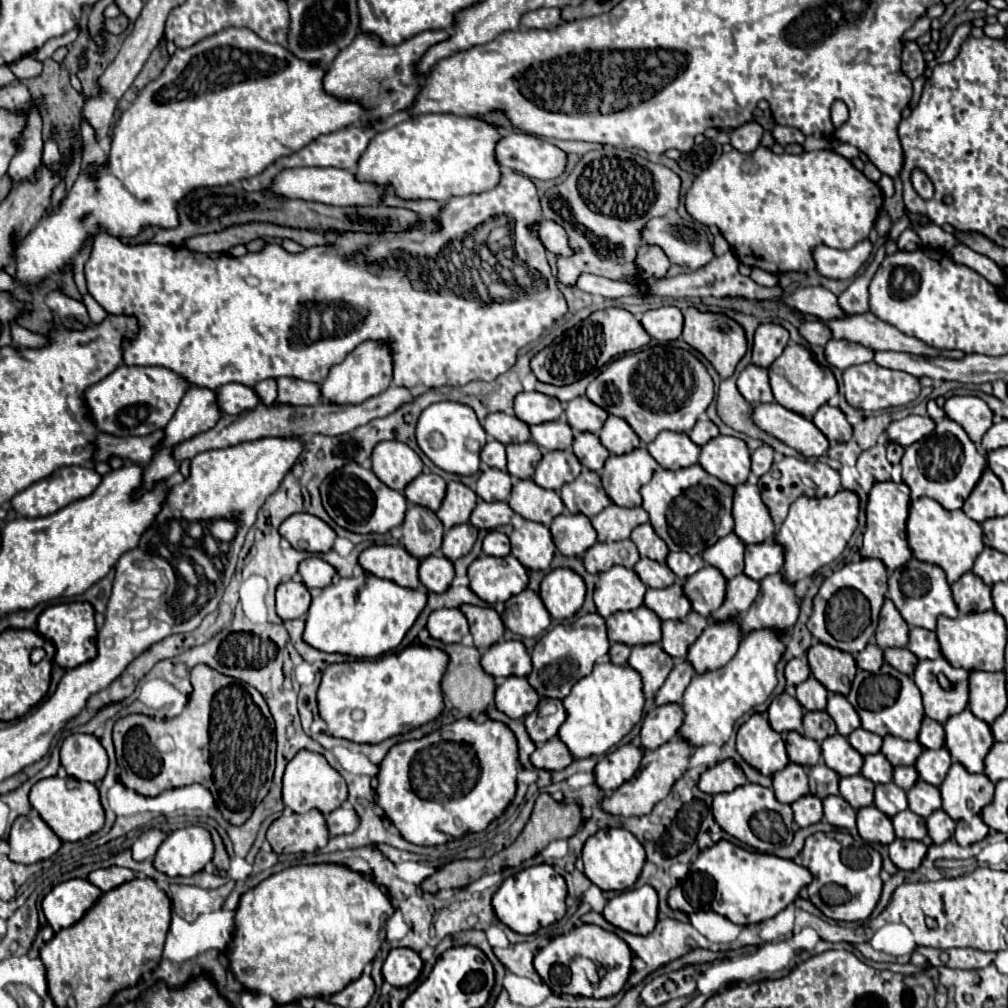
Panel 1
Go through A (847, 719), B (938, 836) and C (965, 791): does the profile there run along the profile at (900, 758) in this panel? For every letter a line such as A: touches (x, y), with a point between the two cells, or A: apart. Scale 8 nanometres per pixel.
A: apart
B: apart
C: apart

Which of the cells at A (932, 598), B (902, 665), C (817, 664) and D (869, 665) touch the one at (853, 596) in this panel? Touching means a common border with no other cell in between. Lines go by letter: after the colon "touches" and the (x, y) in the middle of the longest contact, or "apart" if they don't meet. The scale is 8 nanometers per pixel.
A: touches (887, 585)
B: apart
C: touches (837, 648)
D: touches (863, 648)

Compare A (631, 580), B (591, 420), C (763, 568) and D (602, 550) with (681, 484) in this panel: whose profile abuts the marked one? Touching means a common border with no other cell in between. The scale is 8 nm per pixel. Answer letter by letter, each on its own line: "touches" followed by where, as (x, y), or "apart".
A: apart
B: apart
C: apart
D: apart

